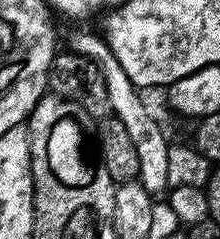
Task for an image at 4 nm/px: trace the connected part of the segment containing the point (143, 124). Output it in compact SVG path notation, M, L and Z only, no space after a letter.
M73 33L69 37L68 48L80 57L85 57L88 61L94 61L97 69L101 73L101 78L105 81L105 90L109 95L108 108L112 116L127 127L127 135L131 135L131 143L135 143L135 152L139 155L139 180L141 186L148 193L154 195L164 194L170 188L167 179L167 151L169 150L170 138L165 138L165 133L161 130L161 125L149 114L147 106L141 102L142 94L136 85L127 79L127 71L119 67L119 59L111 51L111 47L106 43L104 36L97 33Z

